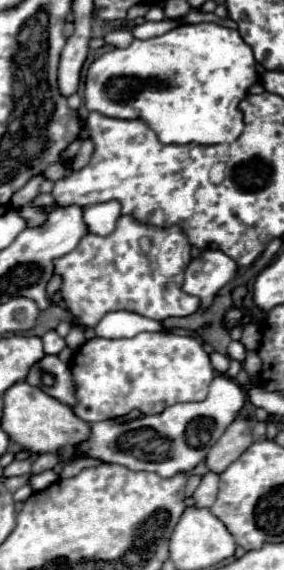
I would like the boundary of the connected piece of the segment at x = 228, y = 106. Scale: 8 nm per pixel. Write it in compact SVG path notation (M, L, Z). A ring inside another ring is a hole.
M217 23L179 25L165 35L151 39L133 39L125 49L111 49L97 57L85 79L85 107L105 117L117 119L143 119L159 137L161 143L231 143L243 131L243 115L239 101L247 95L247 89L259 81L255 57L249 45L243 43L237 29L227 29Z

